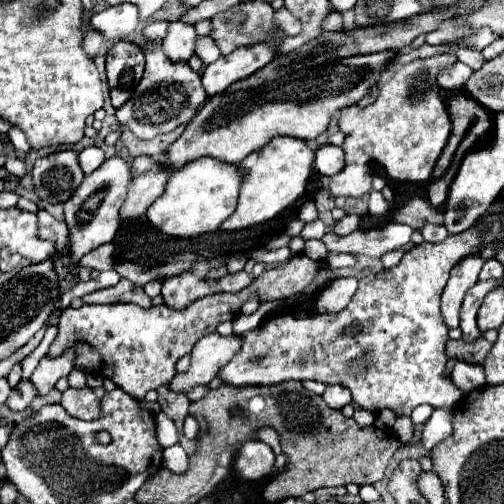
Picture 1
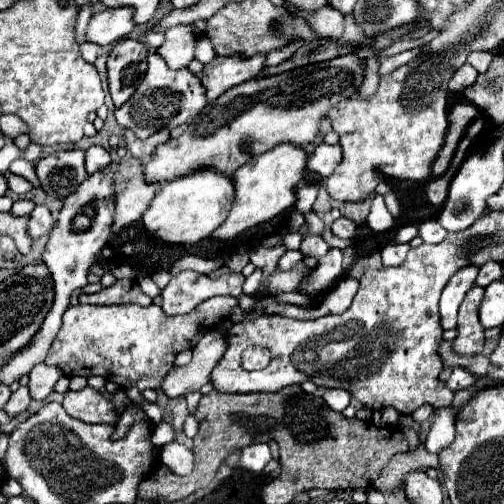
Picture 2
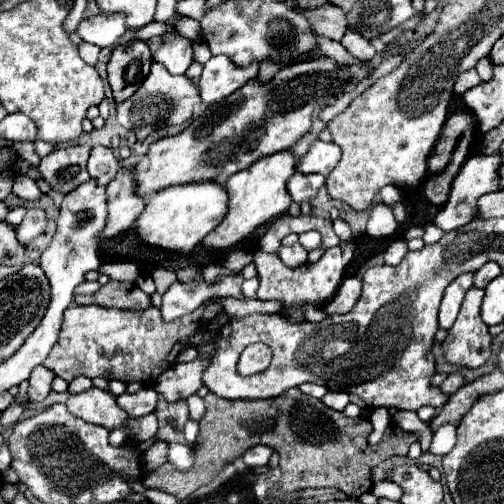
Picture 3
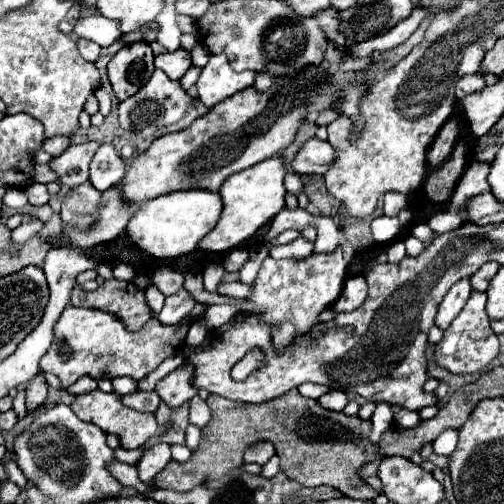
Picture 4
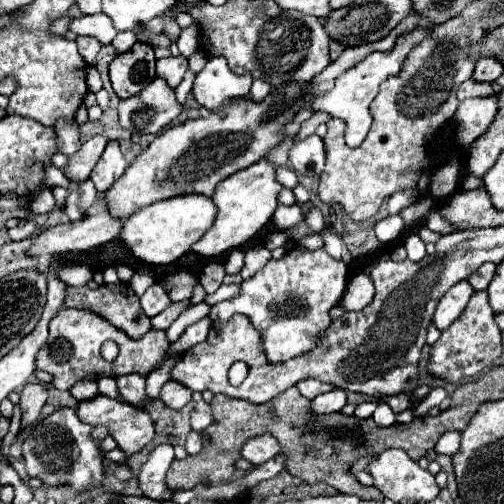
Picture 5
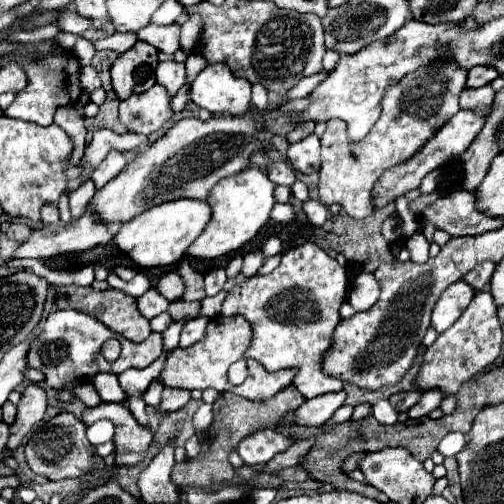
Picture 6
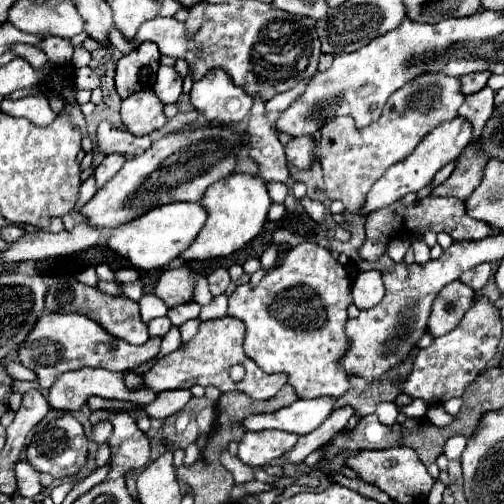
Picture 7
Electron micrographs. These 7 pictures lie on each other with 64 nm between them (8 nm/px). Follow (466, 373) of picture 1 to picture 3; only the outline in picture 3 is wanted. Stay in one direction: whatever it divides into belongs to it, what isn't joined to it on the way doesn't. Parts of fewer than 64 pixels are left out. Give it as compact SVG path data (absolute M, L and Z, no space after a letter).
M450 374L444 382L442 382L442 386L440 386L440 390L442 392L446 392L446 394L454 394L458 388L462 388L466 382L464 382L464 376L462 374Z

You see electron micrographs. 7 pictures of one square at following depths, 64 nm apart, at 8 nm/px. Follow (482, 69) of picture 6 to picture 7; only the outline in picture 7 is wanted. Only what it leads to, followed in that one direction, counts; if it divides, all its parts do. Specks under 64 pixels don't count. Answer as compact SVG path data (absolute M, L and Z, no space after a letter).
M470 72L468 76L462 76L462 92L472 94L486 86L486 80L492 76L492 72Z

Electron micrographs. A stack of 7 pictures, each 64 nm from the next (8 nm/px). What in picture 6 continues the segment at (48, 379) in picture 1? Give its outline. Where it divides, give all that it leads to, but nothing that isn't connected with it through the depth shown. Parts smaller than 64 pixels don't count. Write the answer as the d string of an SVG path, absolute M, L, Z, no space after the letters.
M38 384L26 386L26 390L22 392L22 400L18 404L16 422L10 428L10 438L8 438L10 450L22 444L22 438L32 430L34 424L38 424L44 418L44 412L46 412L46 390Z

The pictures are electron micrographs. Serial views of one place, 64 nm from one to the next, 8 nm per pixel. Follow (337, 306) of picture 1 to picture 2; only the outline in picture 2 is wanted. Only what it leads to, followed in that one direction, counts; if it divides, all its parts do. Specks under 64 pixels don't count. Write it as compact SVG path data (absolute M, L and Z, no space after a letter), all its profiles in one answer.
M342 278L340 282L336 282L326 294L324 300L316 306L316 316L324 316L324 314L342 314L344 310L350 308L352 298L356 296L358 290L358 280L356 278Z

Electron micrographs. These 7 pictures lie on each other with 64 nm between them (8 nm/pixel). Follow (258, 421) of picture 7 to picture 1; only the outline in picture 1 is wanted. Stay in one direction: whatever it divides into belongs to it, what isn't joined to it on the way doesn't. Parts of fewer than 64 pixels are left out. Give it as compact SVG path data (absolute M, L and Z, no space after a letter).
M340 384L328 386L328 388L324 390L322 398L324 398L324 402L326 402L330 408L336 408L336 410L340 410L340 408L346 406L346 404L350 404L350 400L352 400L348 388L346 388L346 386L340 386Z

